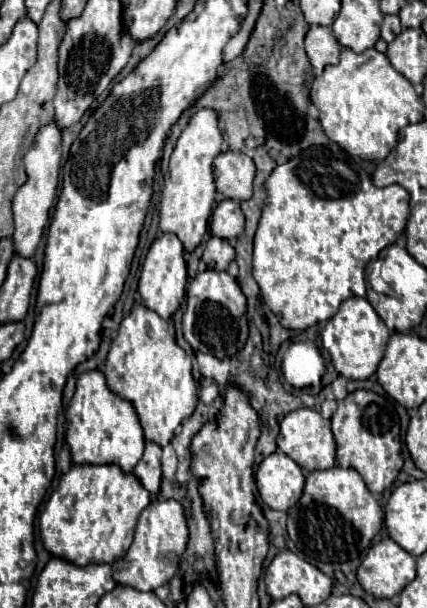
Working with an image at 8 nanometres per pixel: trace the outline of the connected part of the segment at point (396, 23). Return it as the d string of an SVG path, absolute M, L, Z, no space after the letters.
M384 16L382 22L382 38L386 42L392 42L400 34L400 18L398 16Z

